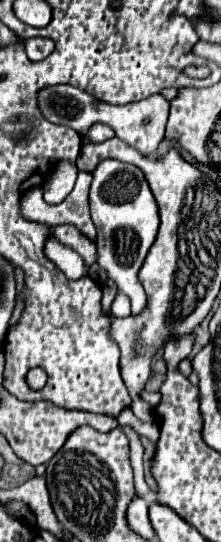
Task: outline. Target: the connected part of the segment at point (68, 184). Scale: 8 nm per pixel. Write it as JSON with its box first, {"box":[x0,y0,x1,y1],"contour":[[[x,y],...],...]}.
{"box":[43,161,76,204],"contour":[[[69,161],[57,163],[43,185],[43,197],[48,204],[61,203],[73,189],[73,175],[76,165]]]}

